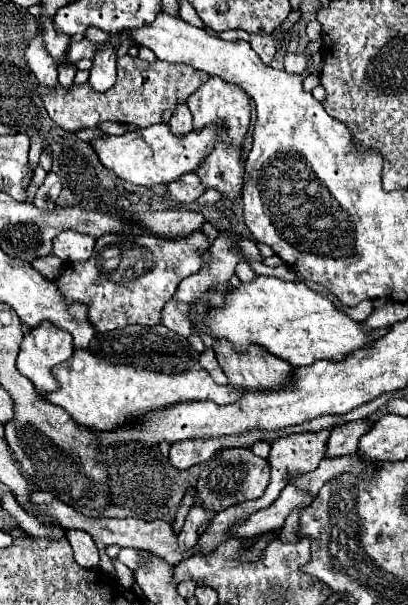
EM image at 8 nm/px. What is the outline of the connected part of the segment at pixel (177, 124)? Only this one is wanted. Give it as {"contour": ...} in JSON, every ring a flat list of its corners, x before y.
{"contour":[[185,104,177,106,177,110,173,112,173,116,169,120,169,128,171,128,171,132,175,136,185,136,185,134,189,134,193,130,193,126,191,126,191,112,189,112,189,108]]}

